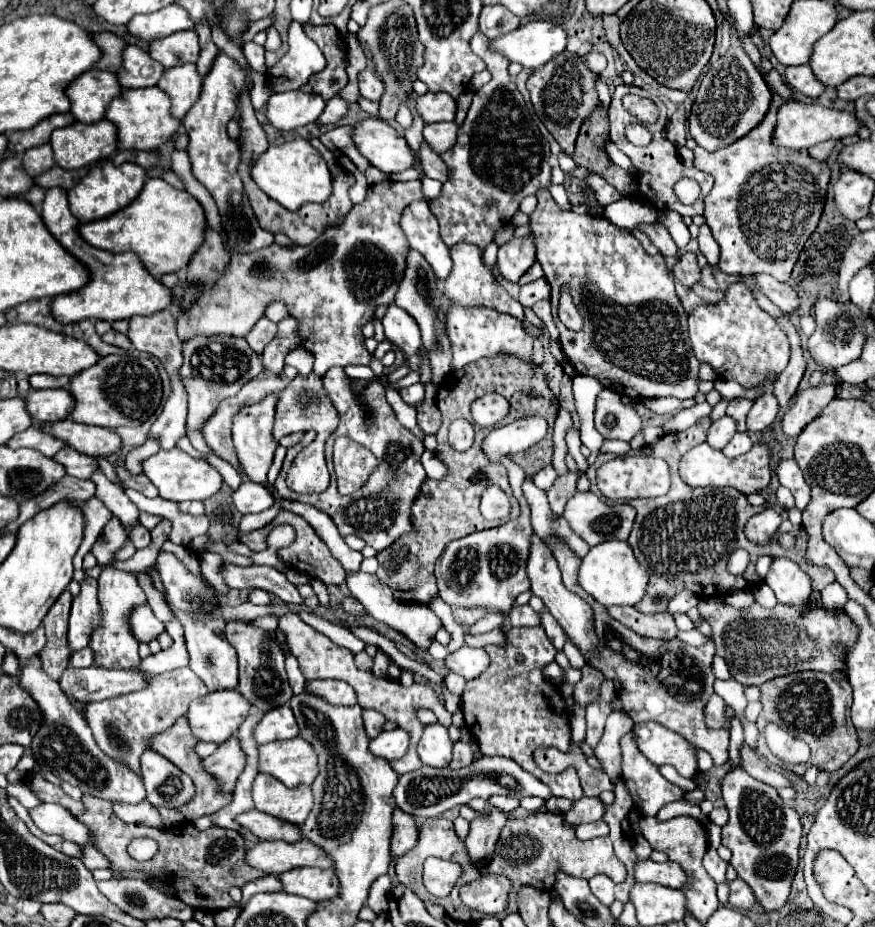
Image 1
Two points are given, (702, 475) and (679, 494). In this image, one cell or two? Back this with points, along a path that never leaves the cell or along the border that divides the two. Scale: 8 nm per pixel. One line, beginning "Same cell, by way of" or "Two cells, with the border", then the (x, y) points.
Two cells, with the border (705, 441), (681, 456), (678, 463), (678, 473), (682, 481), (686, 485), (691, 486), (691, 488), (731, 487), (747, 495)

